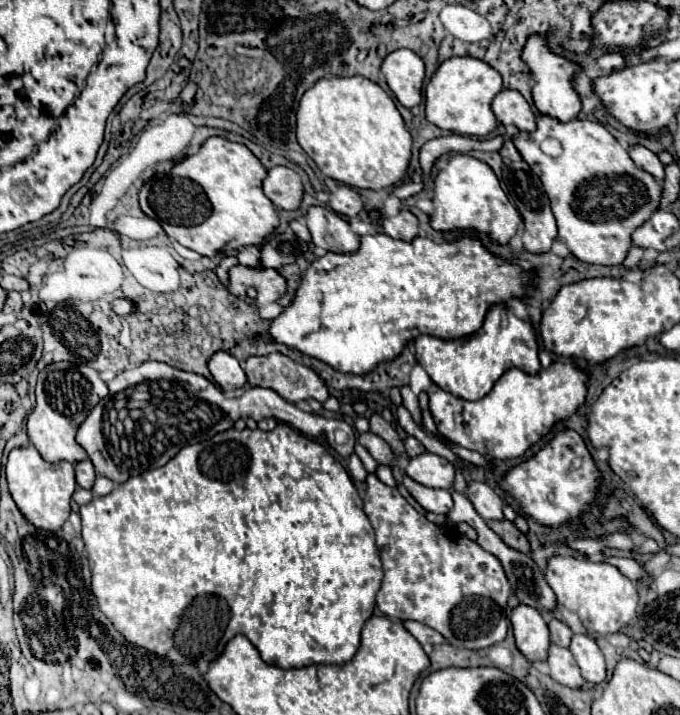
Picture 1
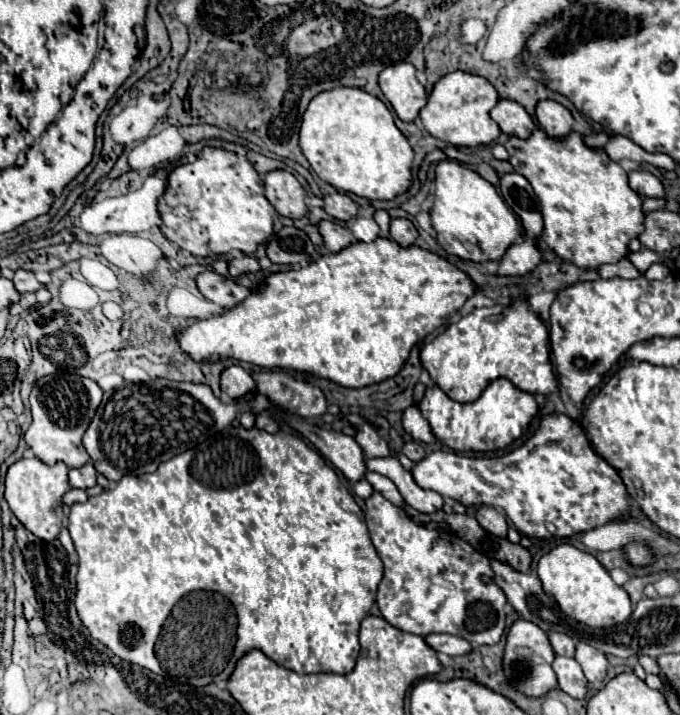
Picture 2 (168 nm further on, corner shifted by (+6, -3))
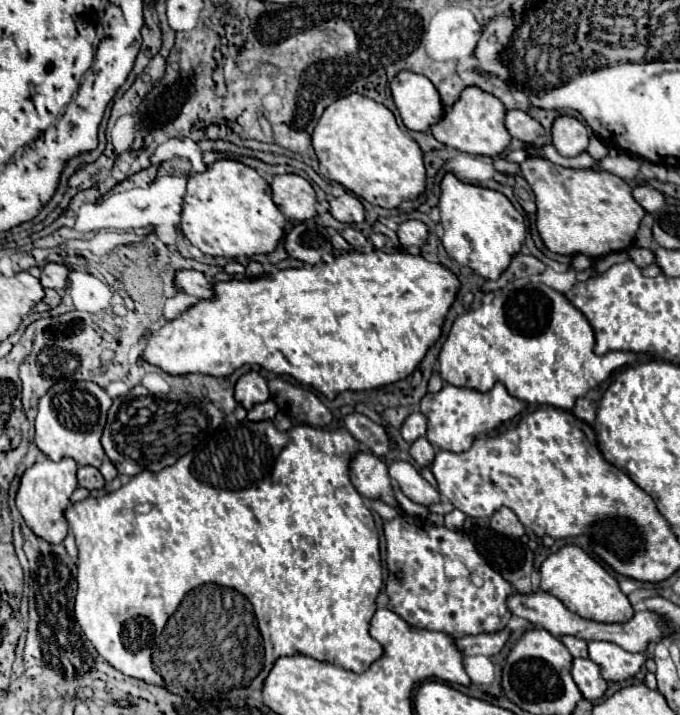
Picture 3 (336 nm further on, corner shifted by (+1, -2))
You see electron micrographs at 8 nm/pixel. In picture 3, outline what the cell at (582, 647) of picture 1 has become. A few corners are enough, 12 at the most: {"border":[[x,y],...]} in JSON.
{"border":[[591,641],[589,659],[603,679],[639,673],[649,651],[629,653],[611,641]]}

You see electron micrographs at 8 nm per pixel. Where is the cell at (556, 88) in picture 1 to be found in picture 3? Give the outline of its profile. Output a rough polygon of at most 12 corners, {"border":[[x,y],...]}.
{"border":[[575,117],[555,119],[553,145],[563,157],[587,149],[589,129]]}

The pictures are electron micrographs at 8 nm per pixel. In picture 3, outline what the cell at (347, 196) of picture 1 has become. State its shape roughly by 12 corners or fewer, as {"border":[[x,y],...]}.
{"border":[[351,193],[329,199],[337,221],[361,225],[365,209]]}

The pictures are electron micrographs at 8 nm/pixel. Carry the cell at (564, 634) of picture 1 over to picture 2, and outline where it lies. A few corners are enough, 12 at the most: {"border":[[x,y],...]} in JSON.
{"border":[[548,632],[556,654],[574,656],[574,640]]}

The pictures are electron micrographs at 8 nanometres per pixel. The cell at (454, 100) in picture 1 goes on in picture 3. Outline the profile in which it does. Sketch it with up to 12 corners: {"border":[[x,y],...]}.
{"border":[[467,87],[431,127],[437,141],[497,157],[511,143],[507,109]]}

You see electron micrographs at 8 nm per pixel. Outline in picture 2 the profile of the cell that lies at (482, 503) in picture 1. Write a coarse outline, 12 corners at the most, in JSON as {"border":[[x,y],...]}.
{"border":[[480,506],[480,526],[504,538],[508,522],[492,506]]}

